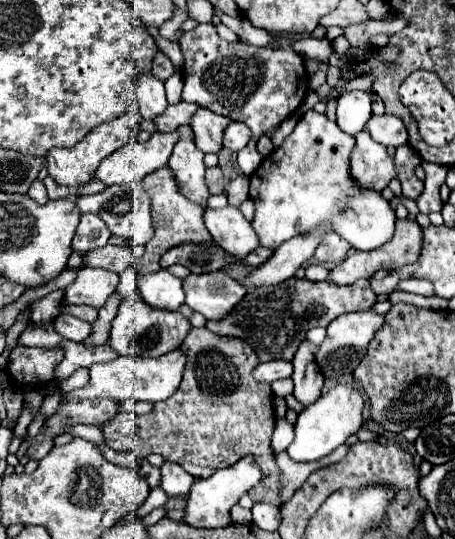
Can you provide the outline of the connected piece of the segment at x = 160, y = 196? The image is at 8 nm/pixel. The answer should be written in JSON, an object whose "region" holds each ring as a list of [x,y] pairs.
{"region":[[[168,166],[148,174],[140,186],[144,186],[144,192],[150,196],[150,214],[152,214],[152,222],[154,222],[154,236],[148,240],[146,244],[146,252],[142,258],[136,260],[134,268],[138,274],[152,274],[156,270],[160,270],[160,258],[164,252],[168,252],[174,246],[180,244],[200,244],[200,246],[216,246],[214,238],[208,234],[204,220],[202,220],[202,210],[198,206],[194,206],[192,202],[188,202],[184,196],[180,196],[176,192],[176,182],[172,172],[168,170]]]}

